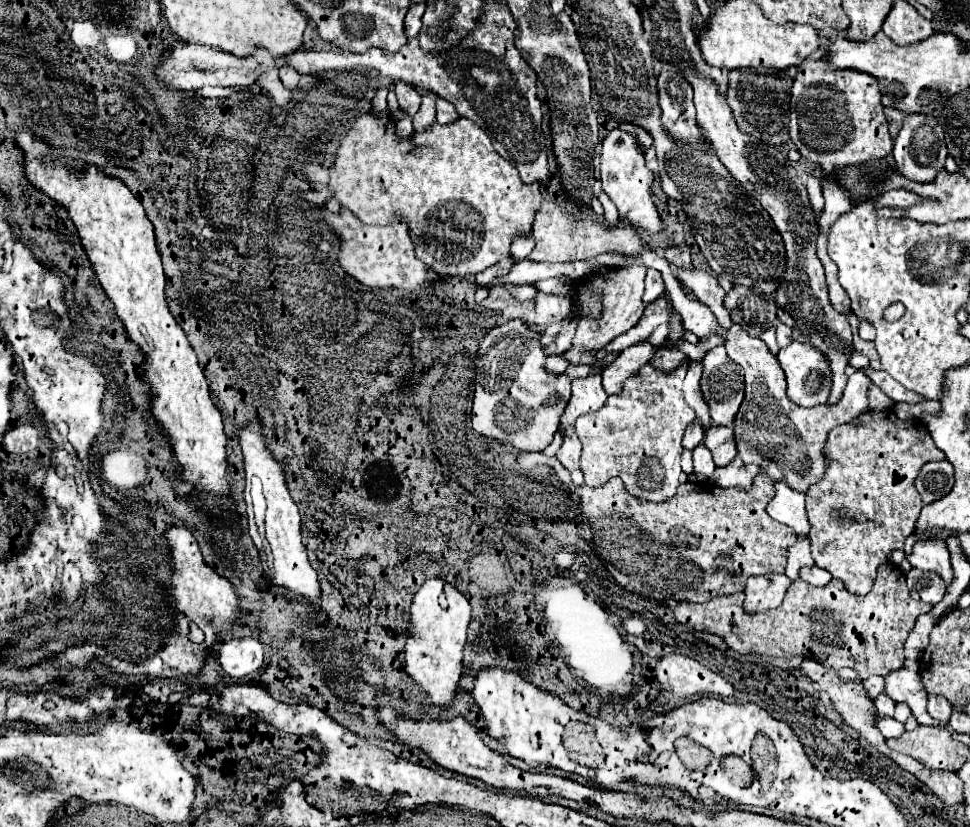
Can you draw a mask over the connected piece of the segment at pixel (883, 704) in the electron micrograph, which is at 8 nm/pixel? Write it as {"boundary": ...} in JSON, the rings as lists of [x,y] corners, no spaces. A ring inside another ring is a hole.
{"boundary":[[[880,693],[874,705],[876,705],[876,709],[878,709],[878,713],[880,713],[880,715],[888,715],[888,717],[892,717],[892,715],[894,715],[894,701],[892,701],[888,695]]]}

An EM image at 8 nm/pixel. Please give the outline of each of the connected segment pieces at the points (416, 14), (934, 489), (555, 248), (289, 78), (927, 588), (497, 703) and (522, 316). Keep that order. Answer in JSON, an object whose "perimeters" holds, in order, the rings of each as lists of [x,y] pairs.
{"perimeters":[[[[412,3],[410,11],[406,15],[406,35],[408,35],[408,39],[418,35],[422,15],[424,15],[424,3]]],[[[946,459],[926,463],[914,481],[914,487],[924,503],[934,503],[942,499],[944,495],[950,493],[952,485],[954,485],[954,467]]],[[[542,201],[540,211],[536,213],[532,235],[536,239],[534,251],[528,255],[528,261],[550,261],[550,263],[572,263],[572,261],[588,261],[600,253],[620,253],[628,259],[640,259],[642,241],[638,241],[638,231],[626,221],[616,227],[604,227],[592,217],[584,217],[582,213],[568,211],[566,203]]],[[[282,67],[280,69],[280,81],[282,81],[282,85],[286,89],[296,89],[298,87],[298,81],[300,81],[300,75],[292,67]]],[[[910,569],[906,573],[908,579],[908,589],[910,595],[916,601],[924,601],[930,605],[936,605],[938,601],[942,601],[944,593],[946,593],[946,583],[942,581],[942,577],[938,577],[938,573],[926,573],[922,569]]],[[[492,667],[478,673],[474,699],[484,717],[486,733],[492,739],[502,739],[508,755],[522,759],[534,771],[552,767],[570,773],[570,761],[566,761],[566,749],[562,749],[562,733],[564,725],[570,723],[572,709],[560,697],[540,691],[514,671]]],[[[494,285],[480,305],[492,313],[504,313],[508,319],[520,321],[526,321],[528,313],[534,311],[534,299],[518,301],[504,285]]]]}

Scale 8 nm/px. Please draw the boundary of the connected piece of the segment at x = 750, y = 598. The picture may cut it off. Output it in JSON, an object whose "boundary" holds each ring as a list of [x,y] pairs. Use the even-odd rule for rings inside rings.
{"boundary":[[[784,573],[768,575],[768,577],[764,577],[764,575],[750,577],[744,589],[745,611],[756,613],[756,611],[776,609],[782,603],[790,583],[792,581]]]}

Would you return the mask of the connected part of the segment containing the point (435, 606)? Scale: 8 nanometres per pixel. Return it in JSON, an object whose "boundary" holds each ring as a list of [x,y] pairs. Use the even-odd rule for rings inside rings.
{"boundary":[[[426,579],[410,605],[410,625],[406,629],[404,673],[428,695],[432,707],[446,709],[456,699],[456,689],[462,675],[462,651],[466,645],[466,629],[470,623],[468,599],[442,579]]]}

